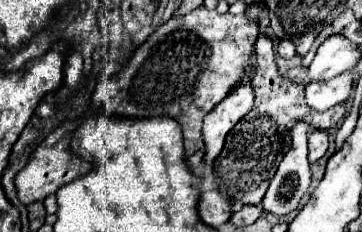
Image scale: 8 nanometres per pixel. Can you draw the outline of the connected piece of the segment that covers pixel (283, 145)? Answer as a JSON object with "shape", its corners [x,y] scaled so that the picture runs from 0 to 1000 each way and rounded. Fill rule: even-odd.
{"shape":[[[724,125],[707,177],[707,263],[713,297],[702,341],[696,341],[696,384],[702,384],[702,461],[696,478],[652,530],[652,547],[630,573],[630,599],[619,616],[613,659],[602,668],[591,703],[591,763],[602,789],[602,823],[613,823],[630,858],[657,858],[674,884],[713,884],[740,815],[740,780],[757,763],[773,694],[785,685],[785,659],[801,642],[801,565],[807,539],[818,539],[823,513],[845,513],[845,530],[862,556],[890,556],[912,565],[934,539],[934,522],[956,496],[956,453],[939,444],[895,487],[878,487],[867,470],[851,470],[840,435],[840,358],[790,341],[768,315],[768,280],[757,254],[757,185],[751,168],[724,168],[740,159]],[[652,608],[718,608],[718,625],[652,625]]]}

